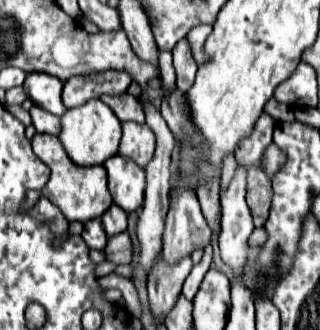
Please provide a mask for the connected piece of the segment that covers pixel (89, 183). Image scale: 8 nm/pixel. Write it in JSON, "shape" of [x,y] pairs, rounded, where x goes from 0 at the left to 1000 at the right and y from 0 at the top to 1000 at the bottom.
{"shape":[[[109,406],[103,424],[103,461],[153,503],[159,515],[159,539],[147,552],[147,564],[134,570],[134,594],[147,594],[197,648],[216,673],[241,667],[241,673],[272,673],[291,661],[322,655],[322,642],[353,618],[341,570],[334,570],[334,521],[322,503],[241,503],[216,485],[216,473],[203,467],[191,430],[178,412],[166,406]]]}

